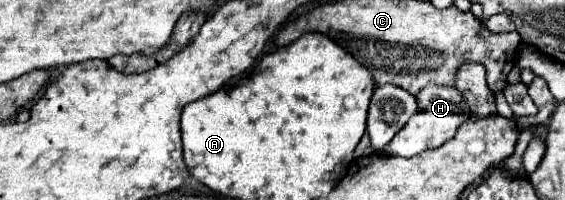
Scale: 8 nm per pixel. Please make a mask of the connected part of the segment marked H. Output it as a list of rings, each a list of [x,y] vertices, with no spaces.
[[[428,85],[428,87],[424,87],[416,95],[416,99],[418,99],[418,111],[394,135],[394,139],[386,145],[386,149],[382,149],[382,153],[386,153],[386,155],[398,155],[398,157],[414,157],[414,155],[418,155],[418,153],[422,153],[426,149],[440,147],[442,143],[446,143],[448,139],[452,139],[454,133],[456,133],[456,129],[462,125],[462,121],[466,121],[470,117],[470,109],[468,109],[466,101],[462,99],[462,95],[454,87]]]

